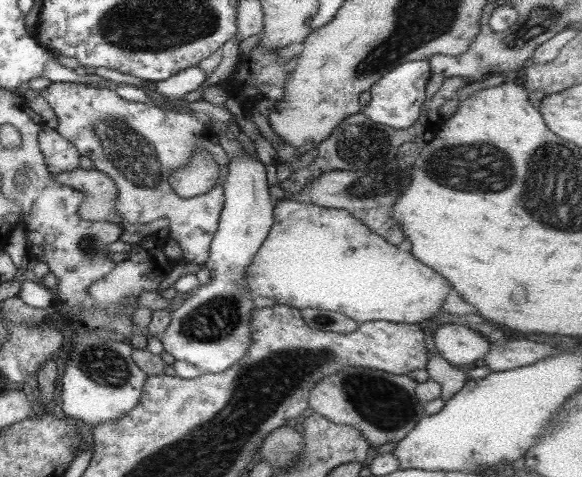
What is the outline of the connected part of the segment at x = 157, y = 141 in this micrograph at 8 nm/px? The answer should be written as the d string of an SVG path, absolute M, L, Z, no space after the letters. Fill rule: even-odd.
M51 83L39 92L57 117L55 131L74 145L79 156L84 156L94 165L94 169L106 174L114 181L118 197L114 203L114 212L122 220L130 224L146 224L153 220L164 218L168 221L167 234L170 241L178 243L183 262L193 262L203 265L209 255L209 244L213 232L216 232L218 219L223 204L223 180L227 175L227 158L222 147L215 141L210 127L204 125L200 116L192 113L183 104L184 111L160 109L152 103L126 102L119 98L113 87L108 85L92 86L84 83ZM202 147L213 156L213 162L218 166L218 179L214 187L204 194L189 198L180 198L168 184L167 177L174 169L183 168L191 156L192 149Z

